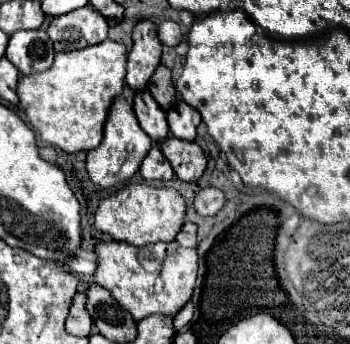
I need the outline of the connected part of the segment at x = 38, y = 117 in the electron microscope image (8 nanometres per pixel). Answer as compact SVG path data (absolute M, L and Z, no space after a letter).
M104 40L76 52L58 52L54 66L44 74L24 76L18 82L18 98L28 122L38 136L64 152L88 152L102 142L106 116L114 98L124 90L126 48Z

